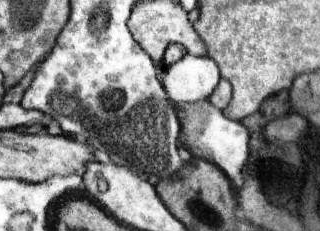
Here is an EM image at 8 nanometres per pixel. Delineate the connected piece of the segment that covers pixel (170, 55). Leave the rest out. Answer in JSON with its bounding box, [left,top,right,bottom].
[164,44,186,66]

